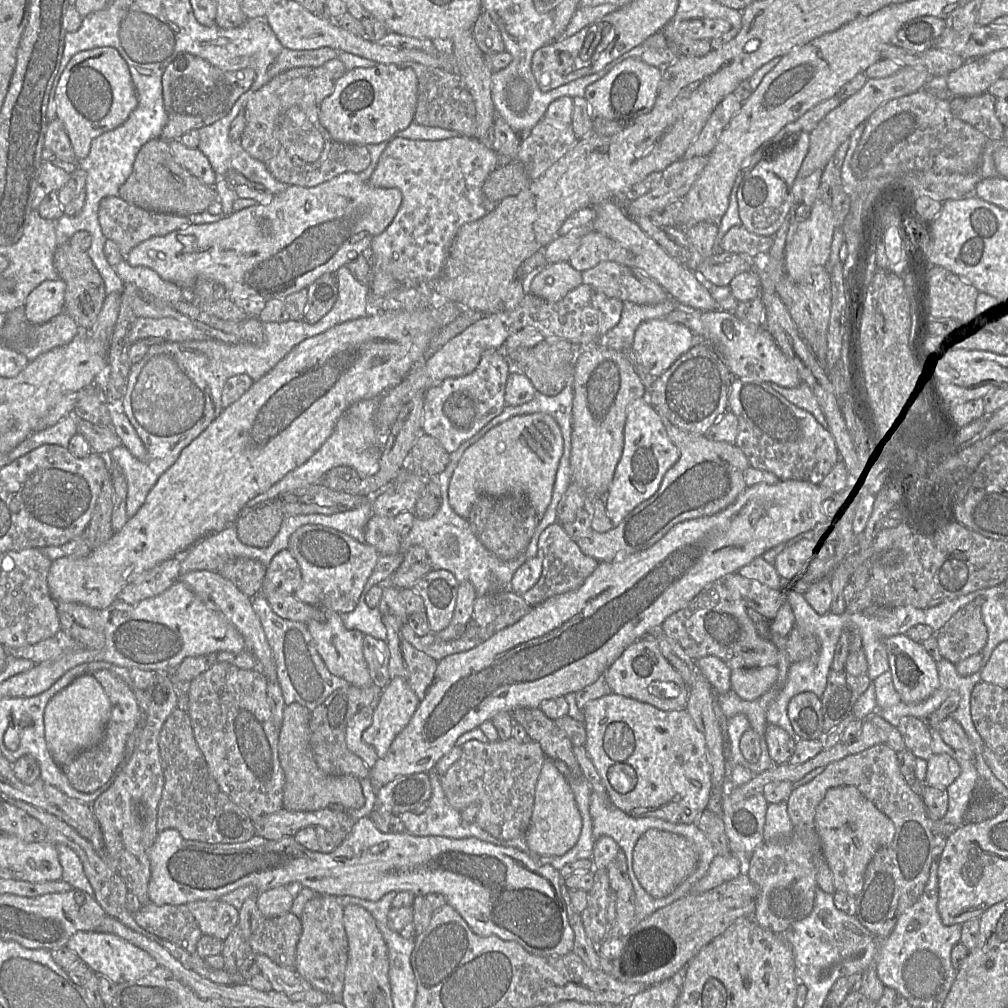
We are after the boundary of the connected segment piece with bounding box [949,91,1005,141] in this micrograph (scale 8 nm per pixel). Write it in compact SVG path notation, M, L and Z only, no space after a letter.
M988 91L976 96L952 96L949 105L954 116L975 127L989 141L1002 141L1005 127L995 113L996 98Z

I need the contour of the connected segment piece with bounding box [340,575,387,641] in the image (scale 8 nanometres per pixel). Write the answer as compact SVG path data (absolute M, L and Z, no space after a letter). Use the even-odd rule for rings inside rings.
M371 575L368 578L364 588L363 588L363 593L361 593L360 597L359 597L359 601L358 604L356 606L356 608L348 613L341 613L341 619L342 622L345 626L345 628L351 630L351 629L355 629L355 630L359 630L361 631L364 635L370 635L376 639L380 639L380 640L385 640L387 639L387 630L385 625L383 624L382 621L382 614L379 611L379 608L370 608L367 603L366 603L366 595L367 593L364 593L364 589L366 588L368 582L370 581Z

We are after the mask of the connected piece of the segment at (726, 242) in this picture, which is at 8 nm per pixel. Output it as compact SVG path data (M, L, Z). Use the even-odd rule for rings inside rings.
M739 225L729 229L718 248L754 259L765 259L773 244L774 237L754 234L743 225Z

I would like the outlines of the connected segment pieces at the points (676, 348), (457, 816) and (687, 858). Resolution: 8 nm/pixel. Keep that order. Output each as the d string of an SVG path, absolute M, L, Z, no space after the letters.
M663 317L642 322L632 347L636 361L659 377L696 341L697 336L687 326Z
M434 768L429 771L428 774L431 782L432 794L426 811L419 815L415 814L413 811L403 812L398 815L400 820L405 825L408 833L414 836L441 836L451 839L477 838L495 845L512 847L525 853L531 853L524 836L512 840L500 840L484 831L475 822L464 822L461 817L461 812L453 808L448 803L441 785L441 776L434 770Z
M655 828L648 829L633 851L634 873L643 889L654 898L671 894L696 869L698 854L686 837Z

